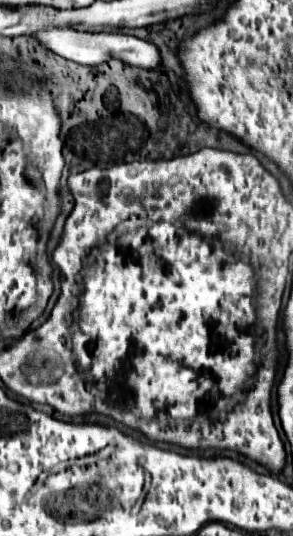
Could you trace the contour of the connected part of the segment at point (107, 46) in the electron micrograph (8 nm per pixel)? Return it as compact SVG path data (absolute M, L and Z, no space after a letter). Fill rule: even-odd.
M66 28L66 30L40 30L40 34L30 34L30 36L34 36L46 50L84 66L98 66L110 58L118 58L126 64L140 66L146 70L160 66L160 52L154 44L120 32L82 32L82 30Z

